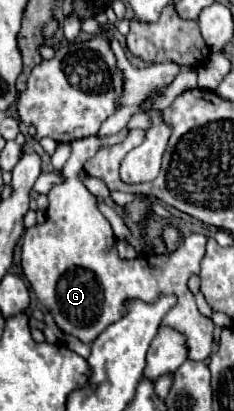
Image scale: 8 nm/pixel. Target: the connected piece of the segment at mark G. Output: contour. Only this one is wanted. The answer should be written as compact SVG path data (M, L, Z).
M122 129L118 135L110 135L104 139L98 137L84 137L72 141L71 153L68 163L62 171L64 178L60 185L54 185L48 193L48 211L46 211L46 225L30 227L26 229L22 237L22 271L26 279L30 281L36 297L40 299L42 305L48 307L52 313L56 325L84 343L92 343L110 323L118 321L124 315L124 301L126 299L142 299L142 301L156 301L158 293L174 293L178 297L178 303L170 309L170 315L162 321L162 325L170 325L188 337L188 359L194 361L206 361L214 349L214 321L210 317L204 317L194 301L194 295L188 289L188 279L192 275L200 273L200 261L206 255L206 237L204 235L190 235L184 239L184 243L172 251L172 253L146 253L138 255L136 259L120 259L116 253L116 237L114 231L108 223L108 219L98 211L96 207L96 197L82 185L80 181L80 172L83 165L96 153L98 147L104 145L114 145L120 143L126 137L126 129Z

